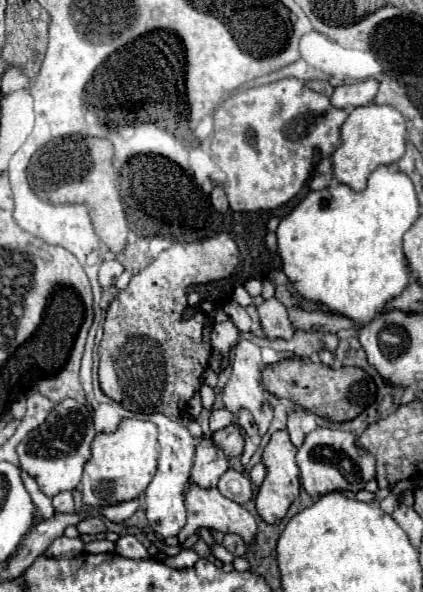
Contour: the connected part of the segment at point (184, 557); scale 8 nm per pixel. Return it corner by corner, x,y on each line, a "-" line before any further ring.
182,549
178,555
168,557
164,563
166,563
168,567
172,567
172,569
190,569
190,567
196,565
198,559
200,559
200,557
198,557
192,549

